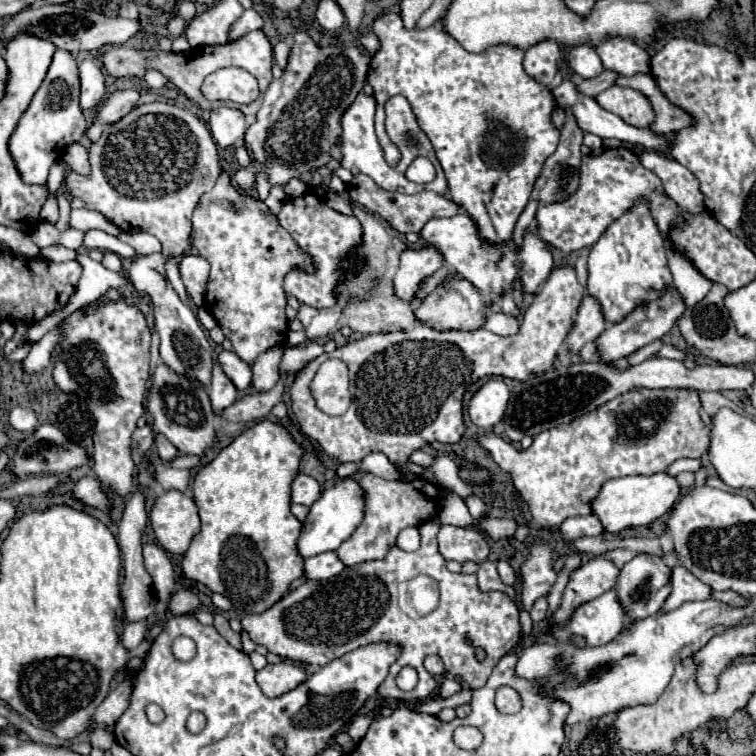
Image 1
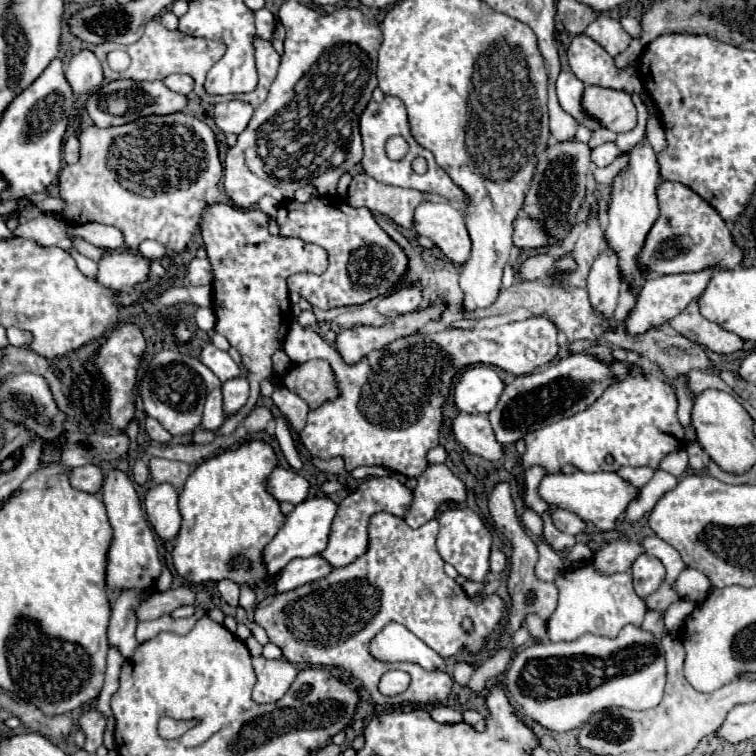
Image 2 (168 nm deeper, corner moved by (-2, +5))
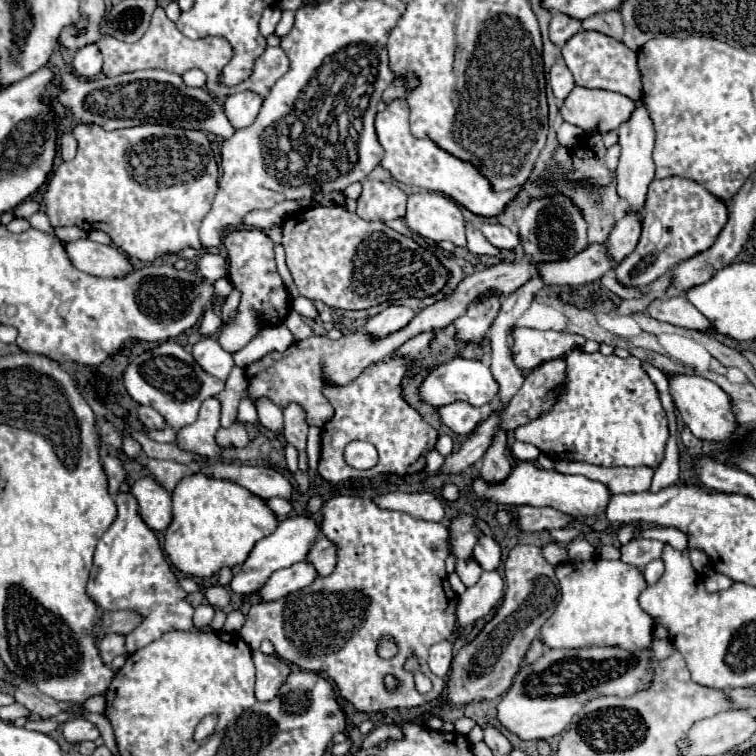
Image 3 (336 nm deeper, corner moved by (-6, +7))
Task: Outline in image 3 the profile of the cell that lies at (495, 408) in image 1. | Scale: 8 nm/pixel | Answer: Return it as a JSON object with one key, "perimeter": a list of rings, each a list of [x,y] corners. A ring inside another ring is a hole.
{"perimeter":[[[455,357],[453,361],[435,367],[427,379],[423,381],[419,395],[423,401],[427,401],[433,407],[443,407],[443,405],[451,405],[455,401],[467,401],[469,405],[475,407],[483,407],[487,403],[491,403],[499,393],[499,385],[491,375],[491,369],[479,361],[479,359],[463,359],[463,357]]]}

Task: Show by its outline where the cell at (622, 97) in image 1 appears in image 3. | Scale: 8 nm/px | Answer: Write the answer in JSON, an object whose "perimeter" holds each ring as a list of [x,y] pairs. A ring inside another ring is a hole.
{"perimeter":[[[575,87],[563,103],[561,115],[567,123],[581,127],[583,131],[597,129],[599,133],[615,131],[631,113],[635,101],[613,91]]]}

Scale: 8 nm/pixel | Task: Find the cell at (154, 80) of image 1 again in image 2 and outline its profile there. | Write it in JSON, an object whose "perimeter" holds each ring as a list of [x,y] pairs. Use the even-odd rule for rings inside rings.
{"perimeter":[[[169,75],[163,83],[167,83],[171,91],[177,91],[183,95],[189,95],[193,91],[193,79],[189,75]]]}

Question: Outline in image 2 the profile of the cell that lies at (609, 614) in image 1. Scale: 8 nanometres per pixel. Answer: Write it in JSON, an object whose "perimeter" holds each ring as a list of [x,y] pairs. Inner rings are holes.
{"perimeter":[[[593,563],[565,569],[555,579],[559,589],[559,603],[551,619],[547,621],[547,635],[551,641],[575,641],[585,633],[617,637],[625,625],[641,627],[647,607],[633,589],[631,573],[605,575],[595,569]],[[559,575],[567,575],[559,581]]]}

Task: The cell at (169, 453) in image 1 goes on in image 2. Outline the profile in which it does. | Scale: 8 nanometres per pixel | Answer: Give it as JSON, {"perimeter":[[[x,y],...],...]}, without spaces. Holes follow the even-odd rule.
{"perimeter":[[[147,417],[145,419],[145,431],[149,433],[149,437],[153,439],[153,441],[157,441],[157,443],[169,443],[171,441],[171,433],[157,421],[157,419],[153,419],[153,417]]]}

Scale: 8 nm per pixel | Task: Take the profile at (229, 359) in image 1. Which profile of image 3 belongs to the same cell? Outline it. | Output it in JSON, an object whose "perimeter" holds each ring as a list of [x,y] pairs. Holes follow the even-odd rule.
{"perimeter":[[[205,337],[201,341],[197,341],[191,349],[195,361],[213,377],[225,381],[233,369],[233,357],[213,339],[213,337]]]}

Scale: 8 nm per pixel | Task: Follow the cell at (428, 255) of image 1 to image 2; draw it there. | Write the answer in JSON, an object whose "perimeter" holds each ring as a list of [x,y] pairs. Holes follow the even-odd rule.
{"perimeter":[[[413,285],[409,289],[399,289],[391,293],[389,297],[383,297],[377,305],[377,311],[381,315],[391,315],[391,313],[411,313],[421,305],[421,287]]]}

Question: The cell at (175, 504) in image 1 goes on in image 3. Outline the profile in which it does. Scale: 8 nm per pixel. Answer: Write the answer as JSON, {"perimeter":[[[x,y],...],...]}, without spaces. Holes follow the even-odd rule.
{"perimeter":[[[143,477],[135,481],[131,493],[139,503],[141,519],[153,531],[165,531],[167,525],[171,525],[173,501],[171,501],[171,493],[165,491],[161,483],[157,483],[153,477]]]}

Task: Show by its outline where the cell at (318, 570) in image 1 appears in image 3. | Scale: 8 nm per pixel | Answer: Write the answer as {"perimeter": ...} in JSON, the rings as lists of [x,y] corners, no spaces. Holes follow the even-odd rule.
{"perimeter":[[[299,561],[287,569],[279,569],[275,571],[267,583],[259,589],[259,595],[265,601],[277,601],[281,597],[285,597],[287,593],[299,591],[307,585],[311,585],[317,579],[315,567],[309,561]]]}

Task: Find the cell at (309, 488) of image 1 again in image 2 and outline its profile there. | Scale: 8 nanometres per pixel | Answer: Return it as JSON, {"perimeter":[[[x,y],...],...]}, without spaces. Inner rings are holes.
{"perimeter":[[[275,467],[271,471],[271,475],[267,477],[267,491],[277,501],[289,501],[293,505],[299,505],[299,503],[303,503],[307,499],[309,483],[307,483],[307,479],[303,479],[293,469]]]}

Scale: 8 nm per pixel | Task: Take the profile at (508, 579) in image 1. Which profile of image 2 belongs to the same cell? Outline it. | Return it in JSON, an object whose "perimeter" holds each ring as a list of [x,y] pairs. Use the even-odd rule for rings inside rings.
{"perimeter":[[[491,549],[491,557],[489,557],[489,563],[491,563],[491,571],[493,573],[501,573],[505,569],[505,555],[499,551],[499,549]]]}

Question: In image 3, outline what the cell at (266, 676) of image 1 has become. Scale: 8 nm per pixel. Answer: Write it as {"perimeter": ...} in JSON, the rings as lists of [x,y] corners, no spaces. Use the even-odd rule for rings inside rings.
{"perimeter":[[[253,651],[253,661],[257,669],[257,685],[255,685],[257,701],[275,699],[281,685],[289,677],[291,667],[277,655],[265,655],[261,651]]]}

